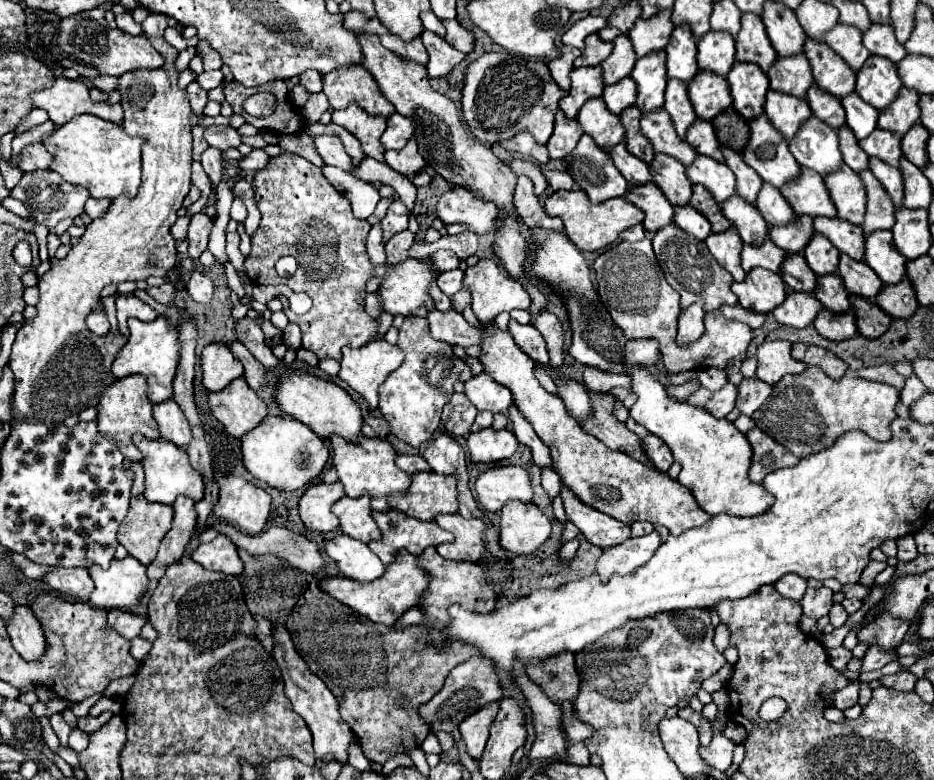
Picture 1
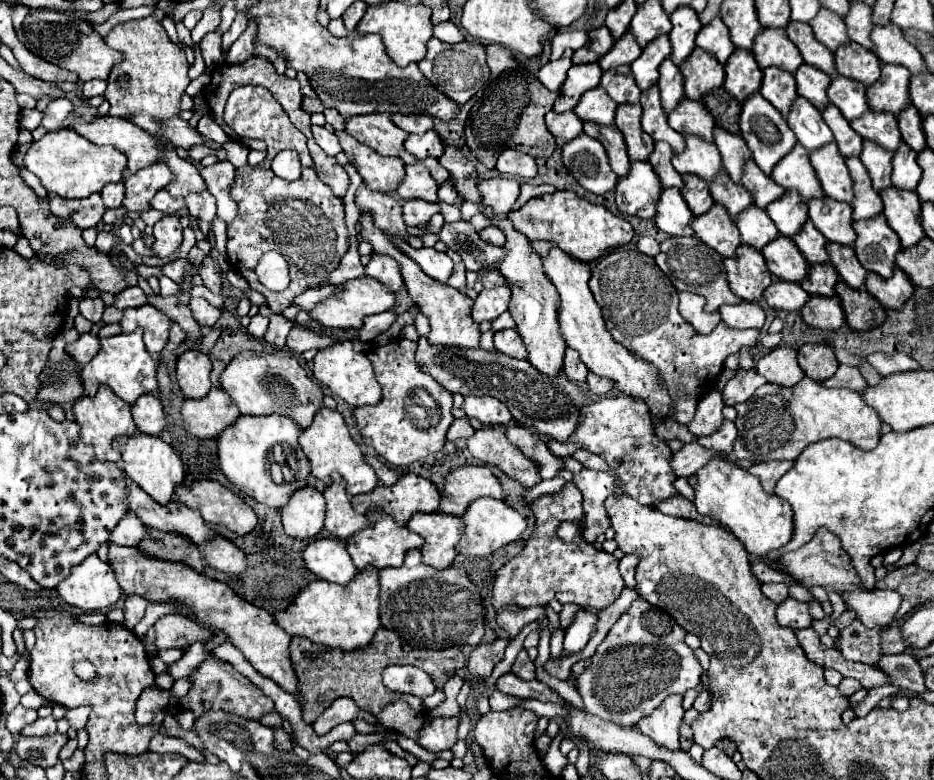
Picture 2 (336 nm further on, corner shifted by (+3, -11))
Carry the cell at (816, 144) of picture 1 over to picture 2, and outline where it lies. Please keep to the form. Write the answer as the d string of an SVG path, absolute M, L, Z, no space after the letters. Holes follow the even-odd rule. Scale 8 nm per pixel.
M797 96L789 114L785 116L789 128L795 132L797 140L811 152L833 140L829 126L823 122L821 112L809 104L809 100Z

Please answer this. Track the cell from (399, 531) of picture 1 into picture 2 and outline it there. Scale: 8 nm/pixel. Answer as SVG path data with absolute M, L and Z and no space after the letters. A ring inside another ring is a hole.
M369 512L367 514L371 528L365 528L353 536L349 536L347 540L347 550L353 558L353 564L357 570L363 570L365 566L375 566L375 568L387 568L387 566L401 566L403 564L403 556L407 550L411 548L421 548L423 546L423 538L409 532L405 526L397 526L393 524L393 518L389 518L385 512Z

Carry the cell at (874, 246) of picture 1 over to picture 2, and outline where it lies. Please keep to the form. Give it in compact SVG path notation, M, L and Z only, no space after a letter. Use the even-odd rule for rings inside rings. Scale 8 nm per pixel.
M877 214L869 220L853 222L857 232L855 252L863 268L889 278L895 266L895 254L901 250L899 236L889 228L883 214Z

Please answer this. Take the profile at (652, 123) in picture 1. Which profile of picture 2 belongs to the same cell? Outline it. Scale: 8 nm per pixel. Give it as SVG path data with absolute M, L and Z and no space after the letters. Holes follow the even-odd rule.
M647 88L641 92L641 102L643 106L643 116L641 116L641 126L643 130L653 138L653 140L663 140L671 144L673 152L681 152L685 148L685 138L679 132L673 132L667 124L667 114L661 106L659 100L659 88Z

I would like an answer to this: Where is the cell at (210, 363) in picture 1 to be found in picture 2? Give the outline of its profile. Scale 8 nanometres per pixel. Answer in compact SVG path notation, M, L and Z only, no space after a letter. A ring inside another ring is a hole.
M187 350L177 358L177 384L185 398L203 398L211 388L211 360L199 350Z

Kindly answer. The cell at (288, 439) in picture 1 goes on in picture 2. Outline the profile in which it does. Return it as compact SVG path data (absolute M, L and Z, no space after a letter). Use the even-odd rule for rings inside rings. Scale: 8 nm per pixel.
M281 414L239 416L217 438L217 456L219 456L221 472L245 496L251 496L253 500L257 500L269 508L281 508L283 504L287 504L289 496L297 488L307 486L305 478L311 472L309 460L297 442L299 434L301 434L299 426ZM287 460L289 460L289 468L285 468ZM273 464L281 466L281 484L273 482L273 478L271 478L271 466Z

